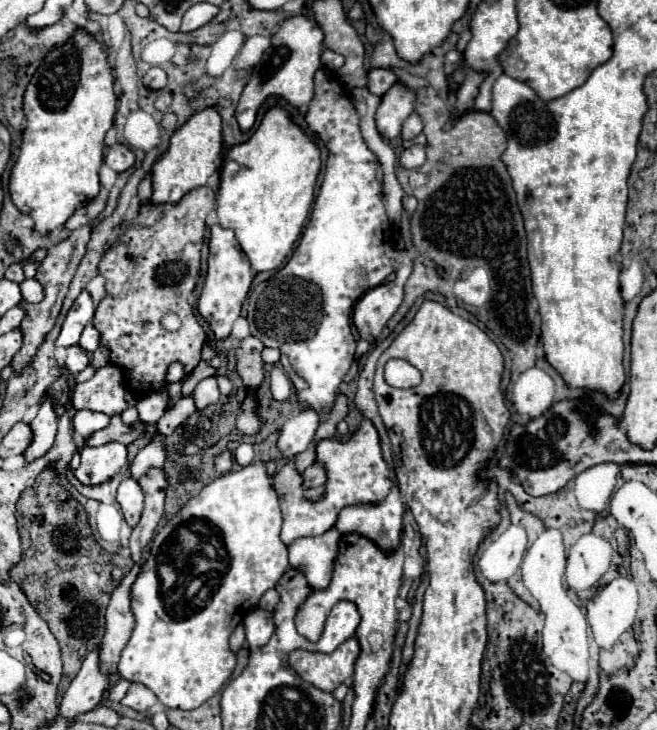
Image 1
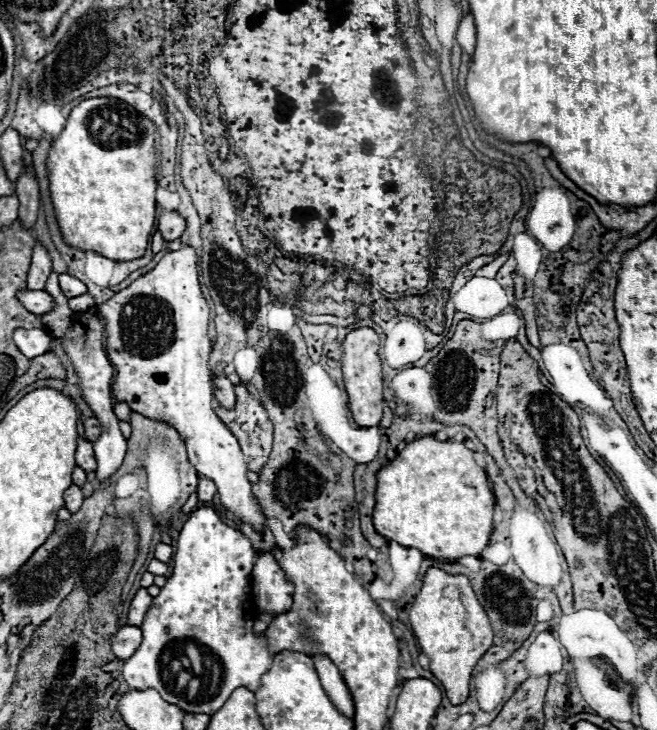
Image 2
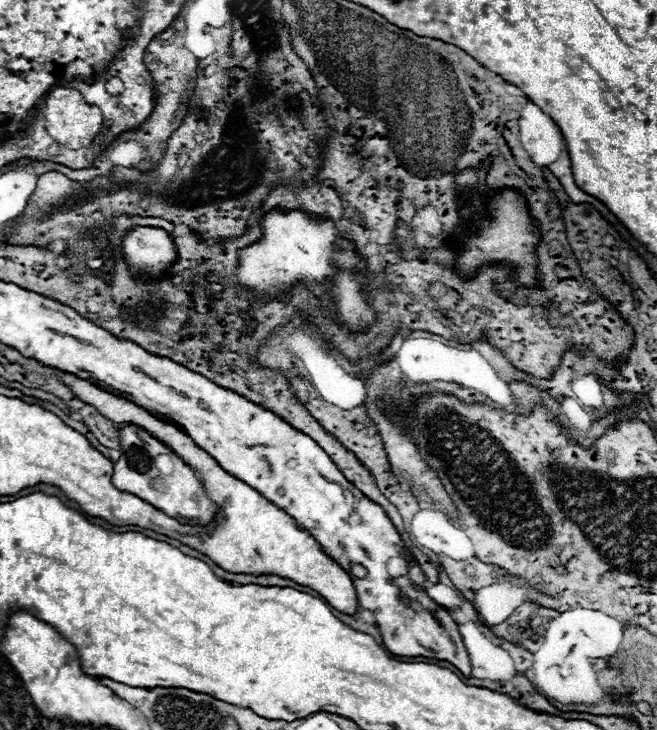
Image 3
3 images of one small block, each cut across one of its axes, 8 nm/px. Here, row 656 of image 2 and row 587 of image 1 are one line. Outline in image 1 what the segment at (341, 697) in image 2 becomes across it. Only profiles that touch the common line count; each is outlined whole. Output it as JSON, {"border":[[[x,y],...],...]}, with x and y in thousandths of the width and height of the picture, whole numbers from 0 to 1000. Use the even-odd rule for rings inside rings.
{"border":[[[505,723],[490,734],[451,737],[444,745],[438,745],[441,773],[463,784],[478,808],[496,808],[505,795],[514,740],[518,732],[511,723]]]}

